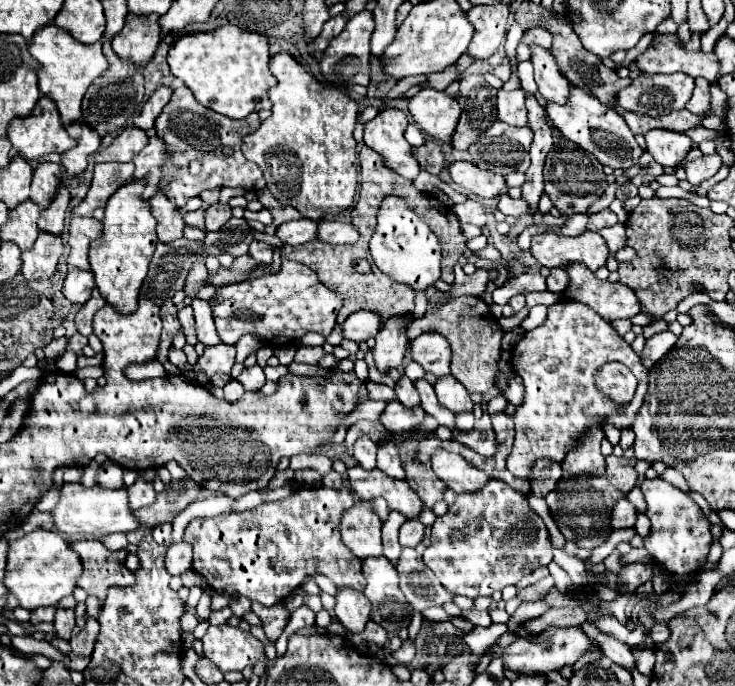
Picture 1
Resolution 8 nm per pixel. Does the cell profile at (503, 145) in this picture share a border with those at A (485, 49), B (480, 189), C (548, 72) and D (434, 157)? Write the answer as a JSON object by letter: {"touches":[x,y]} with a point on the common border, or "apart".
{"A":"apart","B":{"touches":[486,169]},"C":"apart","D":"apart"}

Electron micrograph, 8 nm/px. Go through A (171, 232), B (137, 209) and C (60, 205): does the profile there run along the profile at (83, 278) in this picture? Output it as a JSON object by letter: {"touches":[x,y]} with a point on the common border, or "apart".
{"A":"apart","B":{"touches":[93,277]},"C":"apart"}

